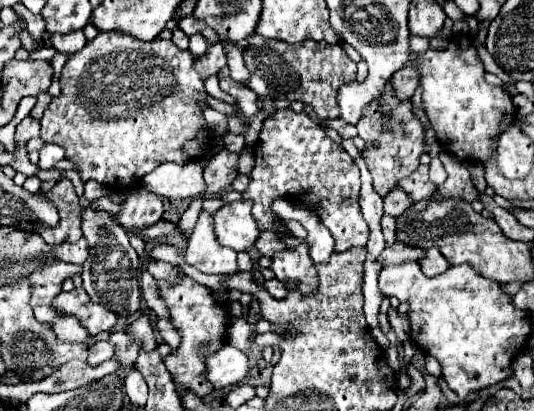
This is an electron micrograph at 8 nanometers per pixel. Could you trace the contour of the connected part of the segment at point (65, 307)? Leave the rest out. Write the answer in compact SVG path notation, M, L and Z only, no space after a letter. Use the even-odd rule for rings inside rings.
M74 288L72 292L60 292L52 300L52 308L56 312L78 318L90 336L96 336L102 330L112 330L118 320L118 316L114 312L92 302L84 288Z

